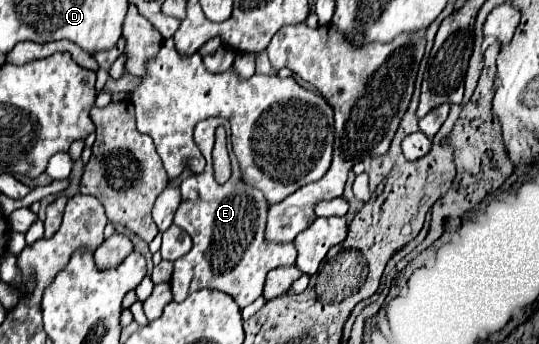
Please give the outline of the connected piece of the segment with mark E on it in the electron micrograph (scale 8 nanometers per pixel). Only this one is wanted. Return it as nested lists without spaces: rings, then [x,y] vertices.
[[[209,117],[205,121],[199,121],[195,127],[195,141],[209,165],[203,173],[193,175],[181,183],[181,205],[175,213],[173,223],[191,235],[193,249],[175,261],[171,287],[173,301],[185,301],[193,291],[209,287],[233,295],[237,305],[243,309],[263,295],[265,277],[271,269],[295,265],[297,249],[291,243],[279,245],[263,241],[269,203],[265,201],[265,197],[261,197],[261,193],[257,193],[257,189],[249,185],[243,187],[239,165],[229,145],[231,133],[227,133],[227,149],[233,169],[231,179],[223,185],[215,181],[211,151],[215,143],[215,129],[219,125],[225,125],[225,129],[229,129],[229,121],[221,117]]]

